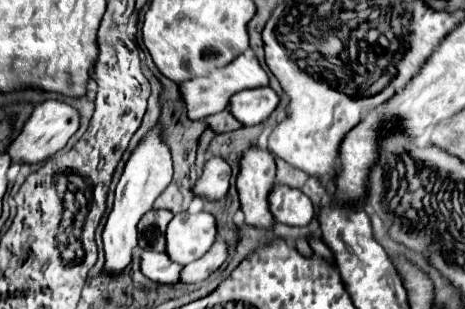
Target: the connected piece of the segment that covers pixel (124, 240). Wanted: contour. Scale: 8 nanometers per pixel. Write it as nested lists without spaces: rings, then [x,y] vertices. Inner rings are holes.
[[[156,125],[134,149],[130,155],[126,169],[118,181],[116,187],[116,199],[114,199],[114,209],[108,215],[108,221],[102,231],[102,243],[104,243],[104,273],[112,279],[122,275],[122,271],[130,265],[132,253],[138,245],[138,231],[136,225],[140,217],[152,209],[156,197],[168,187],[172,179],[172,159],[168,153],[168,147],[164,145],[160,137],[160,127]]]

